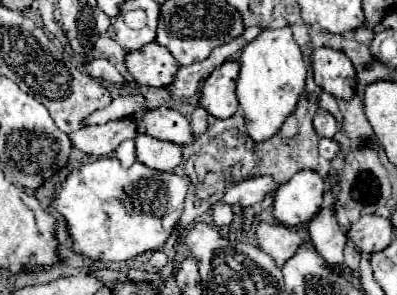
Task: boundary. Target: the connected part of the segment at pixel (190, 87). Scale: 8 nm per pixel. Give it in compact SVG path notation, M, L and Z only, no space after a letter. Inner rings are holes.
M254 26L254 28L246 28L236 40L232 42L226 42L218 48L212 50L212 54L202 60L202 62L196 62L196 64L190 64L190 66L180 66L178 68L178 74L174 78L172 84L166 86L166 90L170 94L176 94L176 96L194 96L202 84L202 80L206 80L224 60L228 60L234 52L238 52L240 48L244 48L246 44L250 44L258 34L262 32L260 26Z

